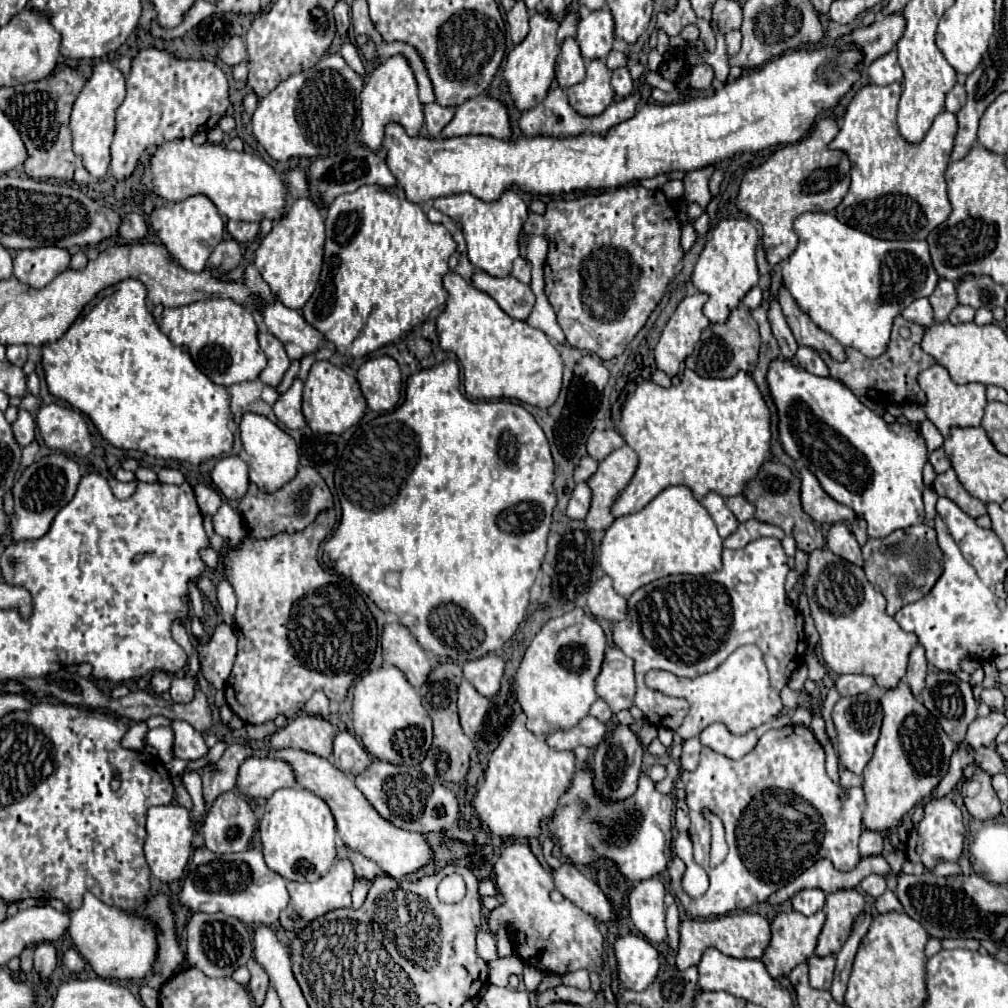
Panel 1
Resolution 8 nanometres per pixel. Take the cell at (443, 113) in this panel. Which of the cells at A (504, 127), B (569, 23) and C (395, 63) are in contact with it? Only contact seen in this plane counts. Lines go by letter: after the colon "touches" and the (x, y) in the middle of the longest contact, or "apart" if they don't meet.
A: touches (448, 122)
B: apart
C: touches (424, 117)

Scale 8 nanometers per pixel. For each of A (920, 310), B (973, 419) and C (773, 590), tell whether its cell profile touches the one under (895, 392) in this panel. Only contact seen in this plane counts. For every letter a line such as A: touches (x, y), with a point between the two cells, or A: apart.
A: touches (911, 321)
B: touches (920, 386)
C: apart

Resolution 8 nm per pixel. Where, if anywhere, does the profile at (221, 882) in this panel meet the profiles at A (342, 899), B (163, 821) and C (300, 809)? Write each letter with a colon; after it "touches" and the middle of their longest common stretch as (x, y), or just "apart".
A: touches (288, 902)
B: touches (188, 862)
C: touches (270, 867)

